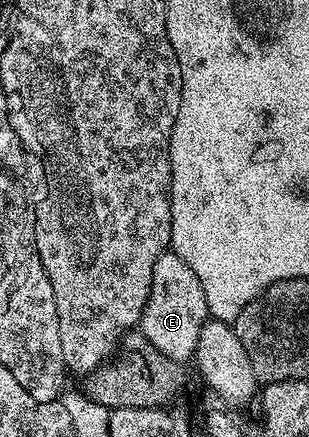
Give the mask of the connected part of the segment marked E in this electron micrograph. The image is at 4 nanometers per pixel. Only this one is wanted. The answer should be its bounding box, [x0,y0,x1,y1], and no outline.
[139,250,210,362]

